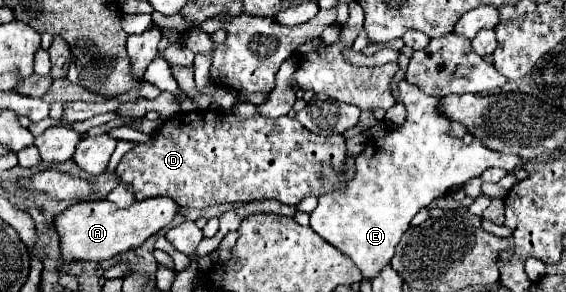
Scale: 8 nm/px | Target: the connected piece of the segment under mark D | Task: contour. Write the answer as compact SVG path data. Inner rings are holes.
M215 110L179 112L155 132L151 142L127 152L117 164L117 174L121 182L133 186L135 200L167 196L175 200L179 213L263 198L295 206L305 194L319 196L345 184L337 174L347 156L343 142L339 134L313 134L289 116L239 120Z

